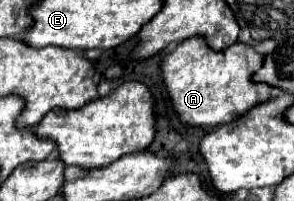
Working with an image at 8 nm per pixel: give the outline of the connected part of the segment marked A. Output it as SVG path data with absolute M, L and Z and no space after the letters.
M203 37L185 39L171 53L167 53L159 65L159 75L173 105L177 119L183 125L193 127L215 127L235 121L245 109L265 101L271 95L267 85L253 85L249 73L261 67L261 55L251 45L235 43L225 51L215 53L205 45Z

